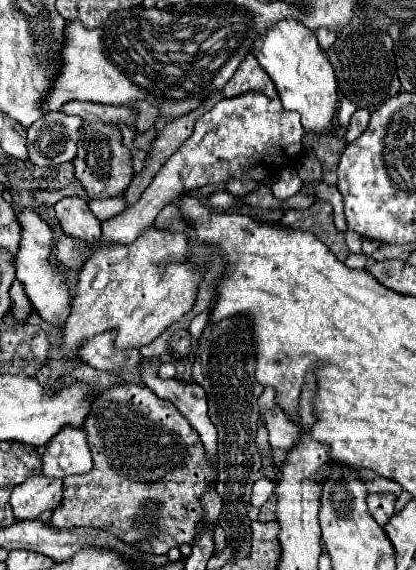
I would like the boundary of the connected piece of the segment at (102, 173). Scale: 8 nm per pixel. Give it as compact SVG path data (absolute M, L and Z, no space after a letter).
M83 123L79 135L79 151L73 159L75 177L87 191L89 199L117 199L121 197L133 181L133 159L131 151L123 145L119 127L103 123Z

